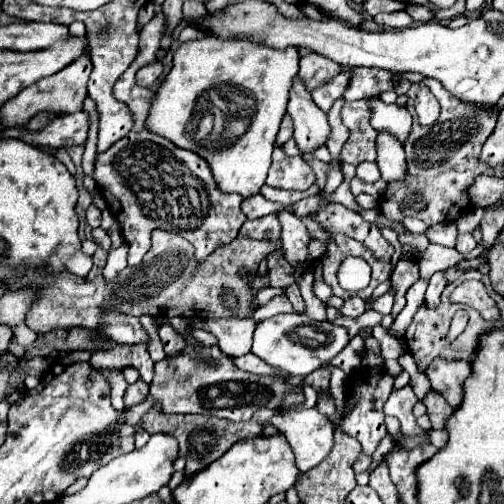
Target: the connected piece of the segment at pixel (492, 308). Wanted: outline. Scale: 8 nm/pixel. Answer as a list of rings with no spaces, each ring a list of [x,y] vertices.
[[[464,281],[464,283],[460,283],[460,285],[454,289],[452,301],[468,303],[470,307],[478,310],[478,313],[480,313],[484,319],[498,319],[498,317],[500,317],[498,307],[496,307],[496,303],[490,299],[490,295],[486,293],[486,287],[484,287],[482,281]]]

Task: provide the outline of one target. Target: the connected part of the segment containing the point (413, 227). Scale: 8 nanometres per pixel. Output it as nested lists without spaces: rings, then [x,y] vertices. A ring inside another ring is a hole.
[[[405,216],[403,224],[410,233],[424,234],[427,230],[427,225],[423,221],[414,217]]]

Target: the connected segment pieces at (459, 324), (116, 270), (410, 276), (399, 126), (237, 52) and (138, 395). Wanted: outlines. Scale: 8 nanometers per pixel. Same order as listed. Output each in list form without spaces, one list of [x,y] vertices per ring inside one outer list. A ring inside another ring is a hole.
[[[456,311],[456,313],[454,313],[452,323],[450,323],[450,331],[448,331],[448,335],[446,335],[446,341],[448,341],[448,343],[452,343],[452,341],[454,341],[454,339],[464,331],[466,321],[468,321],[466,311]]]
[[[124,243],[118,249],[112,249],[108,253],[108,263],[102,273],[106,281],[114,281],[120,275],[120,271],[126,267],[126,253],[128,253],[128,247]]]
[[[400,259],[398,265],[396,265],[396,269],[394,269],[394,273],[392,273],[392,287],[396,287],[396,299],[394,299],[394,309],[392,309],[392,315],[394,315],[394,317],[396,317],[398,311],[406,305],[404,295],[406,295],[408,287],[410,287],[416,279],[420,279],[418,267],[416,267],[414,263],[416,263],[416,261],[404,261],[404,259]]]
[[[378,97],[372,99],[370,107],[372,107],[372,127],[394,135],[404,145],[406,135],[410,135],[410,127],[412,127],[412,115],[408,113],[408,109],[396,103],[386,105]]]
[[[204,37],[186,41],[174,53],[174,67],[158,89],[146,125],[150,131],[170,139],[174,145],[202,155],[210,163],[214,179],[222,191],[250,197],[258,193],[266,181],[274,139],[282,117],[286,115],[290,87],[298,75],[298,59],[300,53],[296,47],[274,49],[266,47],[264,43],[254,43],[248,37]],[[220,85],[236,85],[240,89],[236,89],[236,93],[202,95],[206,91],[218,89]],[[246,91],[254,95],[256,103],[246,101]],[[204,111],[222,111],[226,117],[234,115],[246,123],[246,131],[234,141],[220,139],[214,131],[202,133],[200,125]]]
[[[138,379],[136,383],[128,385],[128,389],[126,389],[126,393],[124,393],[124,403],[126,403],[126,407],[138,405],[140,401],[144,401],[146,395],[148,395],[148,385],[142,383],[142,379]]]

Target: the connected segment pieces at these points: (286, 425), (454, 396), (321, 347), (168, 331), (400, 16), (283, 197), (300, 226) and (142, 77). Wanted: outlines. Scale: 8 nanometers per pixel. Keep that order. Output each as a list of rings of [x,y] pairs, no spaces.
[[[316,407],[286,417],[278,417],[278,413],[274,413],[268,423],[288,437],[288,443],[296,455],[296,465],[302,473],[318,465],[332,451],[334,425],[328,423]]]
[[[438,357],[430,363],[426,375],[432,389],[436,389],[452,407],[462,401],[462,383],[470,375],[470,365],[464,359],[446,359]]]
[[[276,315],[258,323],[254,331],[252,353],[264,359],[268,365],[286,371],[288,375],[306,377],[320,367],[328,367],[330,361],[348,345],[350,335],[344,327],[330,321],[310,321],[308,315]]]
[[[164,319],[162,327],[160,327],[160,339],[162,339],[162,343],[164,343],[166,355],[174,355],[178,349],[182,351],[184,345],[186,345],[186,341],[184,341],[180,335],[176,335],[174,327],[170,325],[170,319]]]
[[[394,11],[394,13],[378,13],[374,17],[374,21],[378,25],[384,25],[384,27],[390,27],[390,29],[400,29],[400,27],[408,27],[412,25],[412,19],[406,11]]]
[[[313,184],[310,189],[306,189],[306,191],[288,191],[288,189],[276,189],[276,187],[270,187],[270,185],[264,185],[262,191],[260,191],[268,201],[284,203],[284,205],[292,205],[292,203],[296,203],[296,201],[302,199],[302,197],[308,197],[308,195],[314,195],[314,193],[319,192],[320,189],[316,184]]]
[[[278,211],[276,217],[282,225],[282,249],[284,249],[288,263],[292,267],[300,267],[306,261],[310,263],[308,249],[306,249],[310,235],[308,235],[304,223],[290,211]]]
[[[156,61],[156,63],[152,63],[152,65],[142,67],[142,69],[136,73],[136,83],[142,85],[142,87],[152,87],[160,75],[162,75],[162,63]]]

